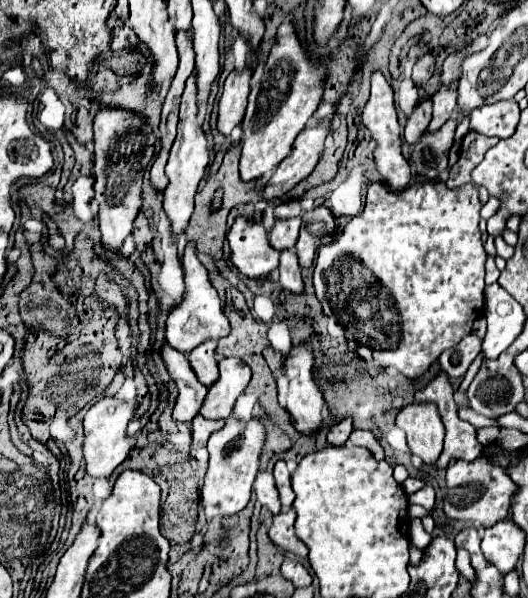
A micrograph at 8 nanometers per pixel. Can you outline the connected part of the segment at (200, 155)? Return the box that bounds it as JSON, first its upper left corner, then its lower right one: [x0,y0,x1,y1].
[163,75,209,235]

